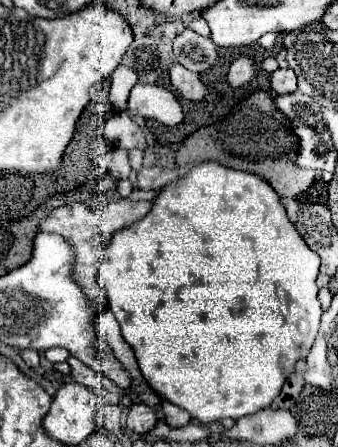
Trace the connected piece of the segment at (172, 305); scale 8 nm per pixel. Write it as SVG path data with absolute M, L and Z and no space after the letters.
M206 162L194 166L178 184L166 186L158 198L154 200L154 206L146 218L136 222L132 228L120 230L110 240L110 246L106 248L104 260L100 264L100 284L104 286L108 294L108 308L114 312L122 338L132 346L138 366L142 370L142 376L146 378L148 386L166 398L166 402L176 404L184 408L192 418L196 418L202 424L208 422L220 422L224 418L242 418L248 414L256 414L262 408L268 408L274 398L280 394L282 384L286 378L294 372L294 366L298 360L306 358L312 350L312 344L318 336L320 328L320 316L322 308L318 302L318 286L316 276L320 268L320 258L316 252L312 252L306 242L302 242L300 234L288 220L284 206L280 204L278 194L272 190L272 186L248 172L238 172L232 168L224 168L216 162Z

